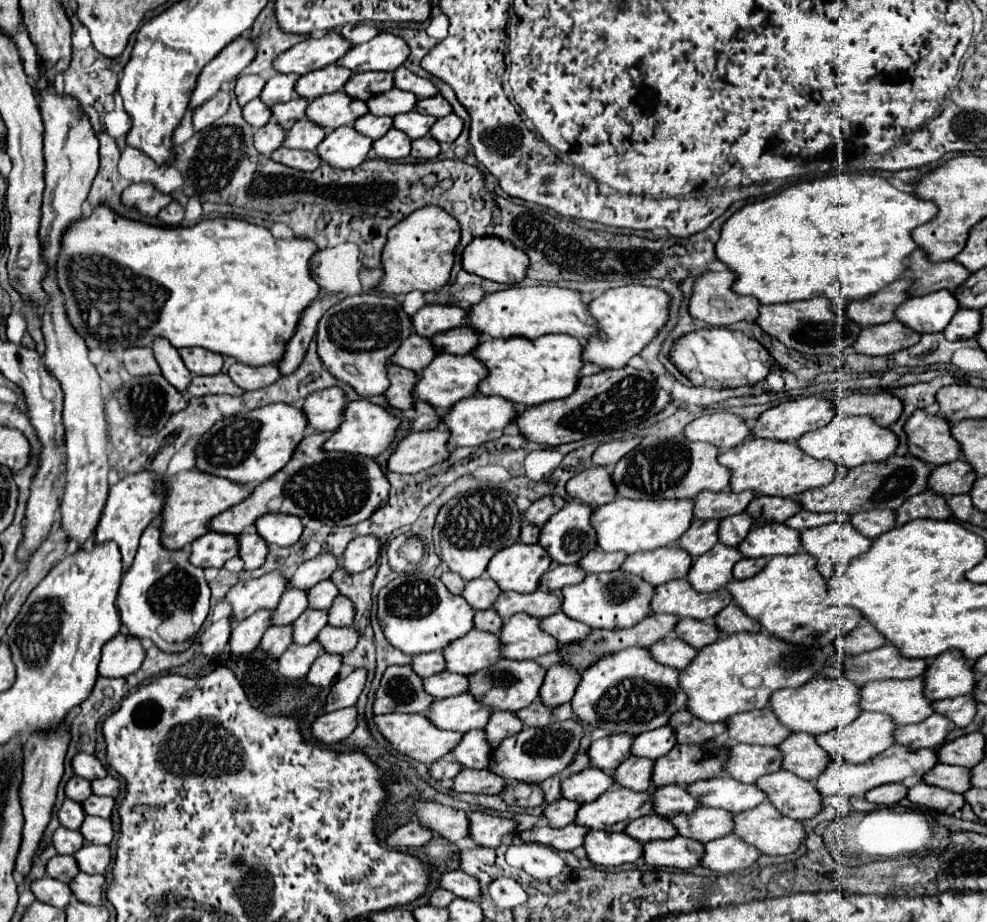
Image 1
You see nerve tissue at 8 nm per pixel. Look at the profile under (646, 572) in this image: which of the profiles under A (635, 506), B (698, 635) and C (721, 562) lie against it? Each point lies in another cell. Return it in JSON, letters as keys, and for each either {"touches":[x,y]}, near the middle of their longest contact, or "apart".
{"A":{"touches":[651,550]},"B":"apart","C":{"touches":[689,568]}}

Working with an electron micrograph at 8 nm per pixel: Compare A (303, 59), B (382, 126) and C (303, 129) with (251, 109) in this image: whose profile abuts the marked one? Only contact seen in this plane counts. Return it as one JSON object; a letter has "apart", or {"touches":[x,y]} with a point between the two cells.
{"A":"apart","B":"apart","C":"apart"}

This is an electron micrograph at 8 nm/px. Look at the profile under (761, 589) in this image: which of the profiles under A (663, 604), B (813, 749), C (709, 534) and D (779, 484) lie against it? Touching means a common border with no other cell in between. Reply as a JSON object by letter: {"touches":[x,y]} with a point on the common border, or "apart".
{"A":{"touches":[729,593]},"B":"apart","C":"apart","D":"apart"}

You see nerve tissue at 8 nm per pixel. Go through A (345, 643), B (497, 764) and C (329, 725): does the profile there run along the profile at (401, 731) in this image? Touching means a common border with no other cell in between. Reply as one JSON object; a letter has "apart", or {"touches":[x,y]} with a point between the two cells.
{"A":"apart","B":"apart","C":"apart"}

